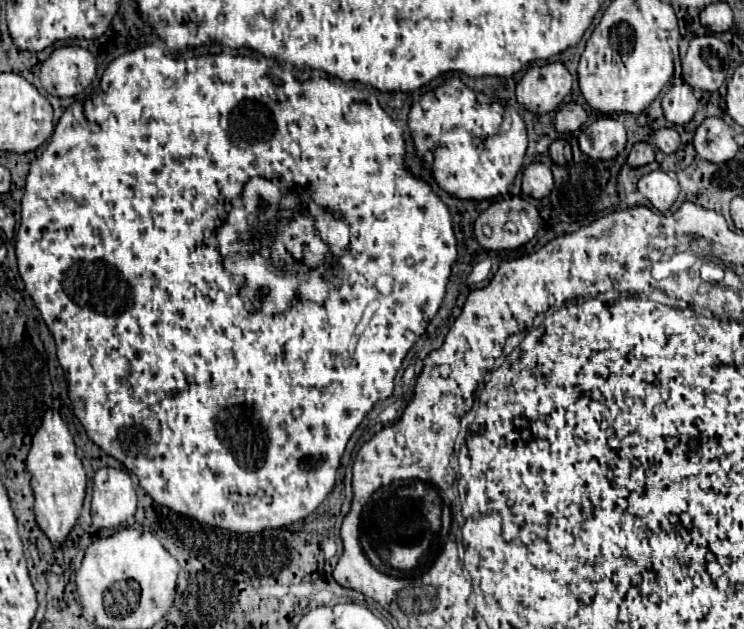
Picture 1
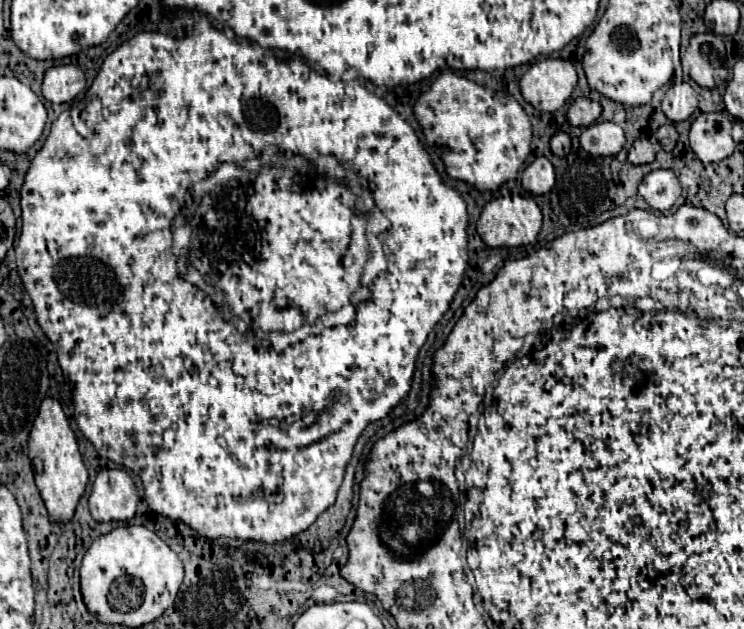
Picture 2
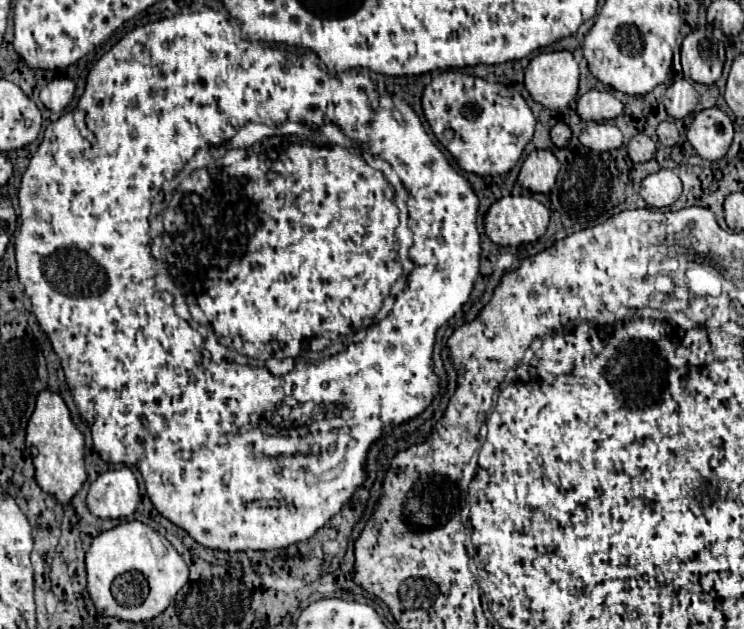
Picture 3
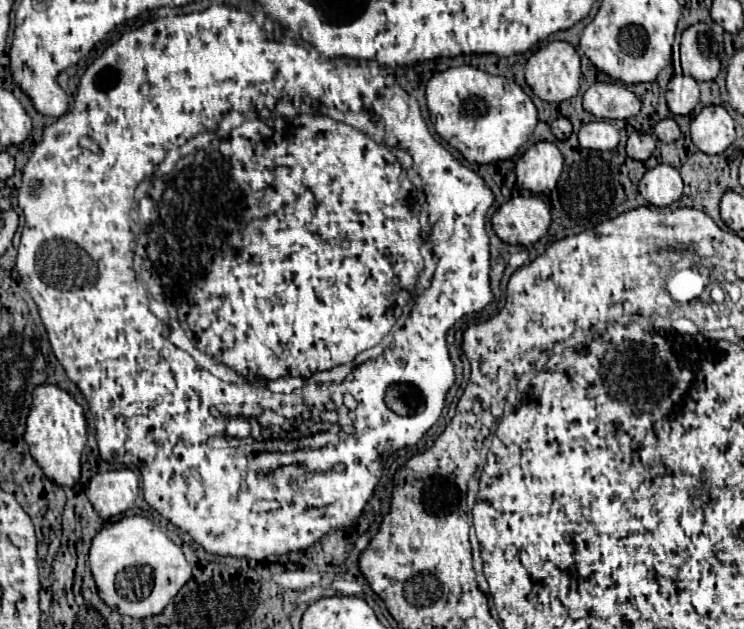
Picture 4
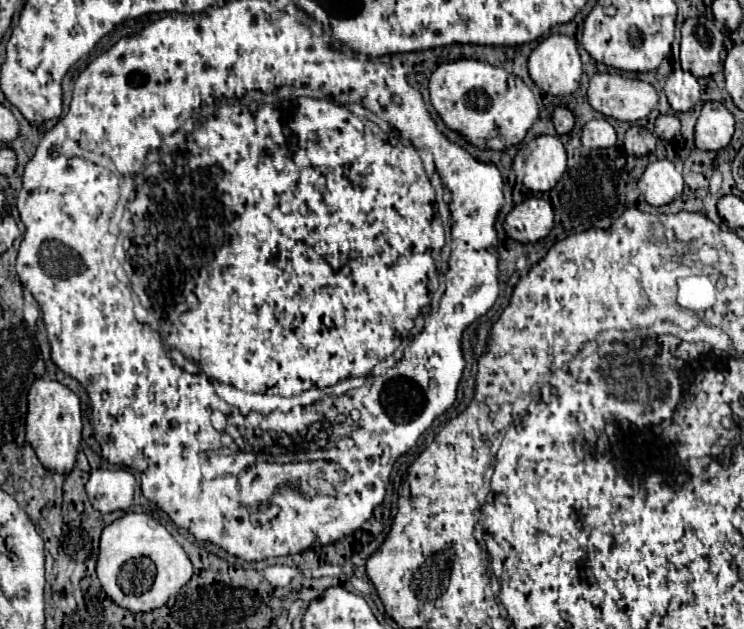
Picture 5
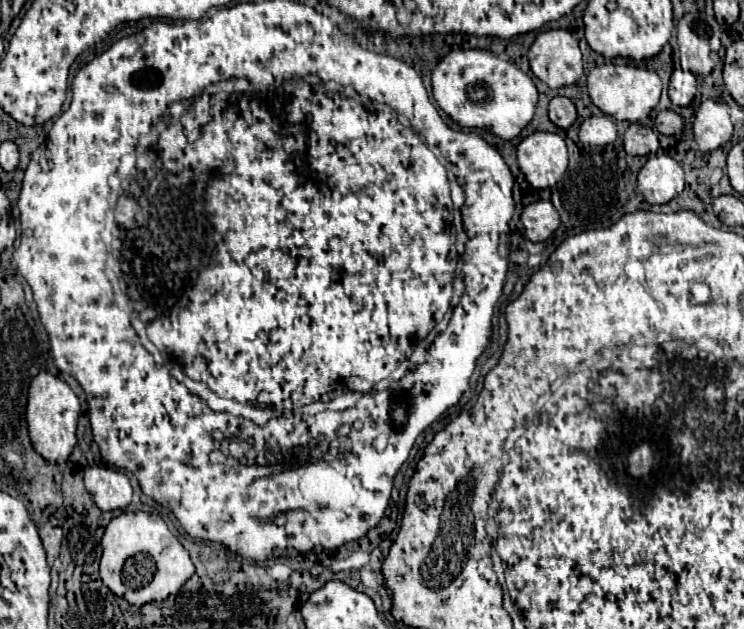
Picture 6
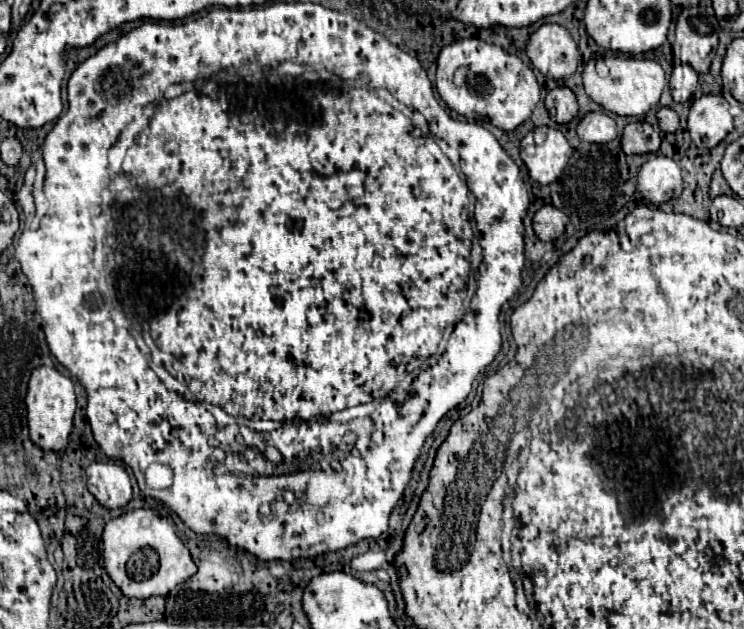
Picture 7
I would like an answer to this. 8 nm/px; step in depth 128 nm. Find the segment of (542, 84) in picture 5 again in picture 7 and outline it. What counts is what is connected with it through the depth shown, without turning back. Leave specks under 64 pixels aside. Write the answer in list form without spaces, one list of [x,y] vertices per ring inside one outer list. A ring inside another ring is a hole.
[[[542,24],[528,40],[526,54],[542,76],[564,80],[578,68],[578,46],[570,32],[560,24]]]

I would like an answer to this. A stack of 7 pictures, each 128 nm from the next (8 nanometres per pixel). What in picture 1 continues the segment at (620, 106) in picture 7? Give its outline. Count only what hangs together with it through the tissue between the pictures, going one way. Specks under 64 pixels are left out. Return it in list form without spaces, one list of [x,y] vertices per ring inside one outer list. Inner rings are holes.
[[[570,102],[570,104],[566,104],[562,110],[558,110],[558,114],[554,116],[552,124],[554,124],[554,128],[556,128],[560,134],[564,134],[564,132],[574,132],[574,130],[578,130],[578,128],[586,122],[586,118],[588,118],[586,110],[584,110],[582,106],[578,106],[578,104]]]

